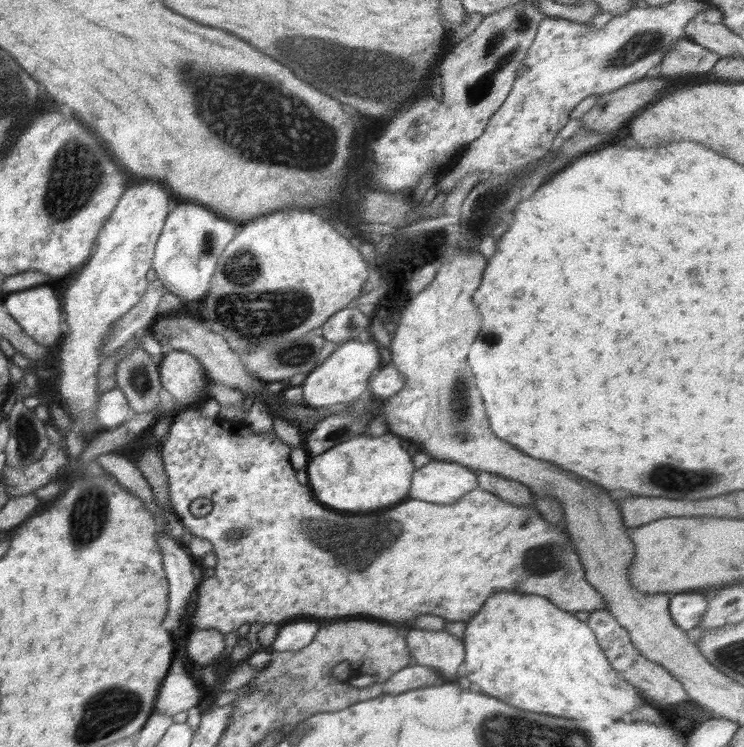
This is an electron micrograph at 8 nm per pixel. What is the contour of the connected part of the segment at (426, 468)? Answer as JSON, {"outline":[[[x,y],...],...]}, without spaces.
{"outline":[[[433,459],[413,472],[409,498],[452,504],[476,488],[479,484],[474,470],[457,462]]]}

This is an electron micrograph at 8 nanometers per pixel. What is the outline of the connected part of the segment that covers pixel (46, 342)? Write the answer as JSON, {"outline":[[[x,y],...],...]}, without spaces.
{"outline":[[[36,286],[10,293],[3,305],[36,344],[46,347],[60,342],[64,332],[64,310],[52,288]]]}

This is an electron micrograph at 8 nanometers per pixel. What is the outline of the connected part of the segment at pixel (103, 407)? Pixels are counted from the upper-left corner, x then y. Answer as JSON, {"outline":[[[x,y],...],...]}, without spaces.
{"outline":[[[118,387],[102,393],[95,407],[97,421],[107,429],[117,428],[134,417],[135,414],[133,408],[128,405],[125,394]]]}

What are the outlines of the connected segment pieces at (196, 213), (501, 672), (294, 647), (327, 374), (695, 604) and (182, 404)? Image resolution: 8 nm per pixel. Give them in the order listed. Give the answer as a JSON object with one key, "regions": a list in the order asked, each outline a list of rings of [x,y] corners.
{"regions":[[[[186,202],[173,203],[163,231],[158,237],[152,267],[166,290],[187,302],[202,302],[208,296],[218,259],[234,238],[238,226],[228,217],[220,216],[207,206]]],[[[500,591],[492,594],[483,607],[467,621],[463,637],[465,657],[459,668],[458,677],[466,677],[478,690],[506,704],[544,712],[552,716],[592,716],[594,712],[604,714],[614,720],[631,720],[631,711],[644,703],[637,689],[624,680],[604,656],[597,636],[575,613],[560,610],[551,600],[540,595]]],[[[298,619],[292,620],[288,624],[282,623],[269,650],[276,652],[299,651],[315,639],[319,625],[318,620],[312,622],[312,619]]],[[[350,339],[339,344],[335,351],[322,364],[310,371],[301,384],[304,405],[310,407],[348,406],[360,400],[367,392],[367,384],[371,375],[380,368],[380,351],[373,341],[362,343]]],[[[675,593],[669,597],[669,613],[672,620],[685,631],[692,633],[692,630],[699,626],[700,619],[708,608],[709,600],[703,593]]],[[[181,350],[167,352],[158,369],[164,395],[174,398],[175,411],[197,405],[200,391],[207,386],[209,378],[195,356]]]]}

